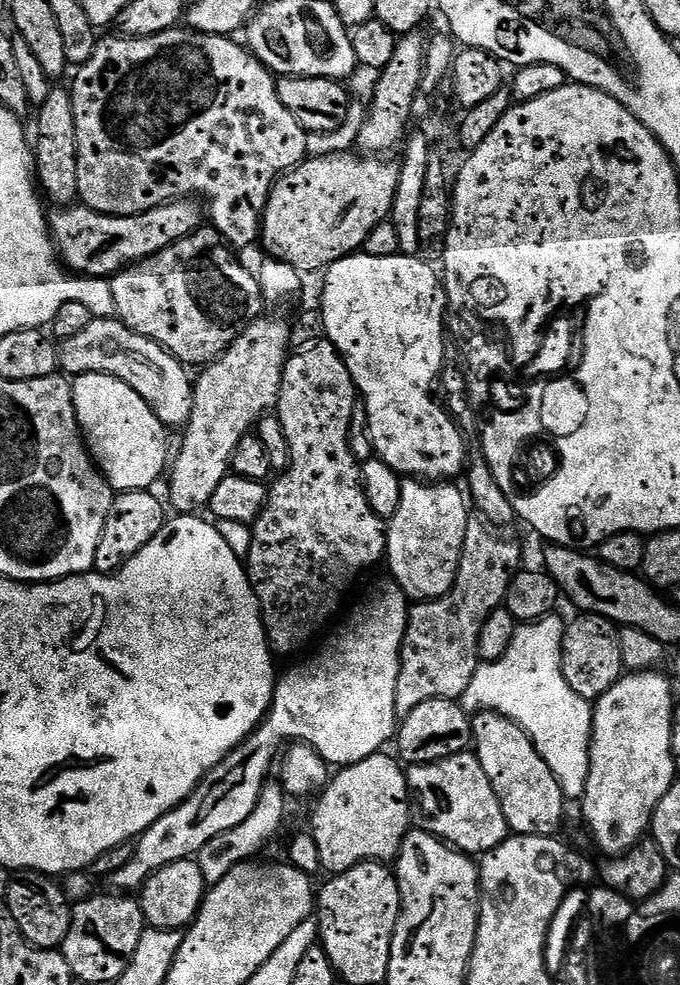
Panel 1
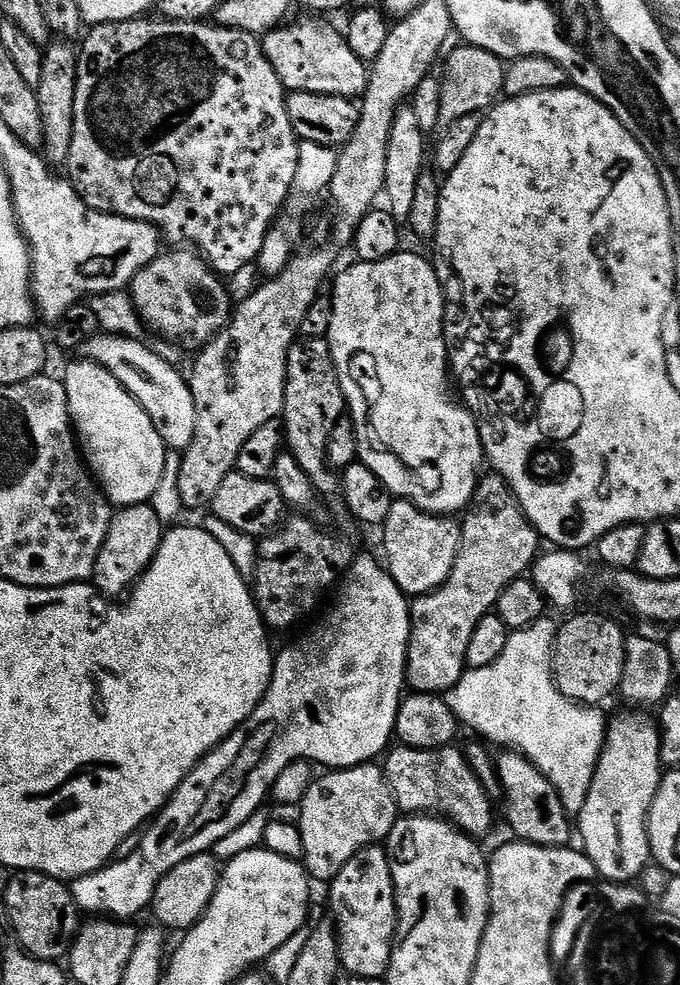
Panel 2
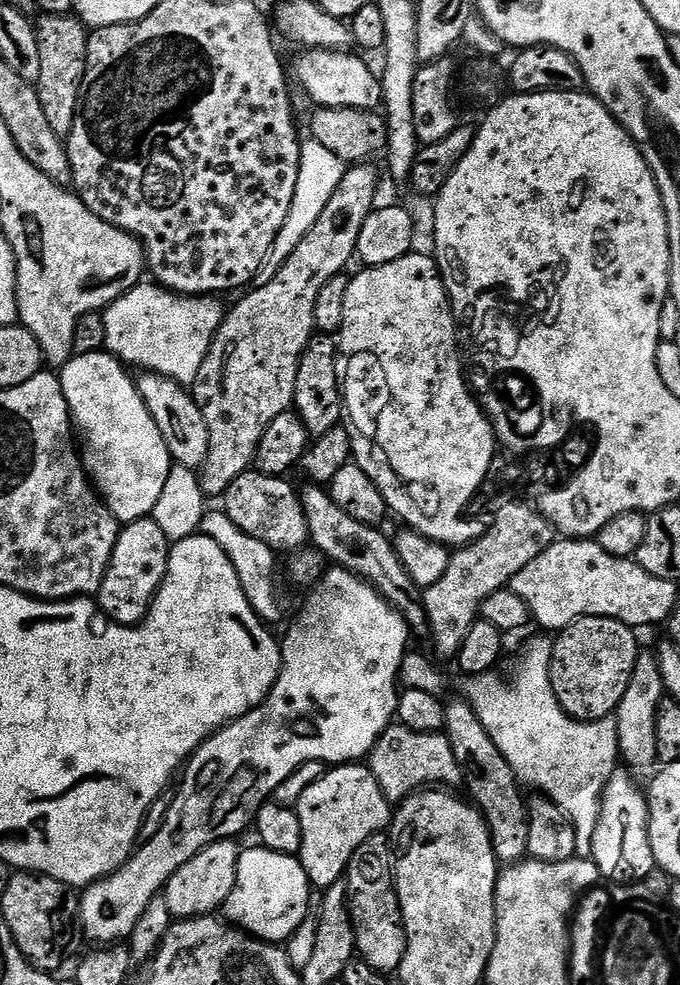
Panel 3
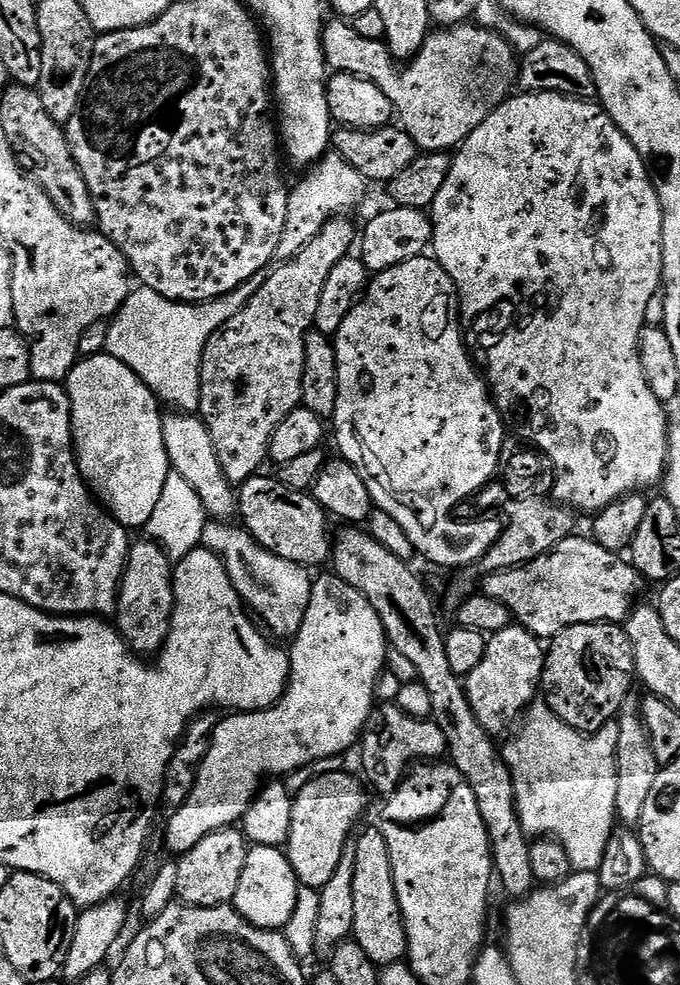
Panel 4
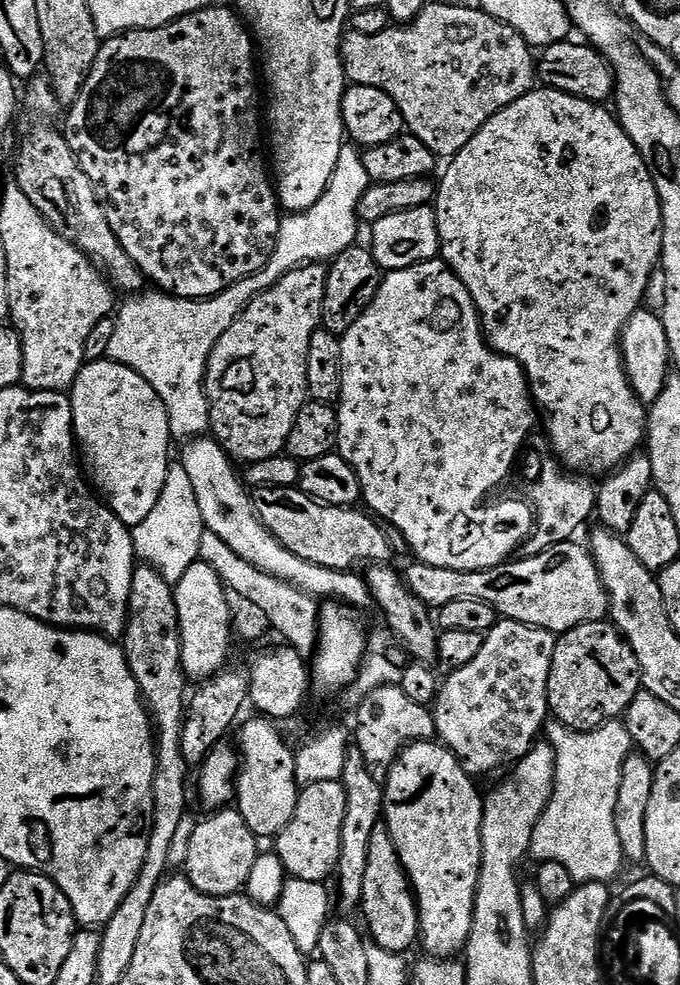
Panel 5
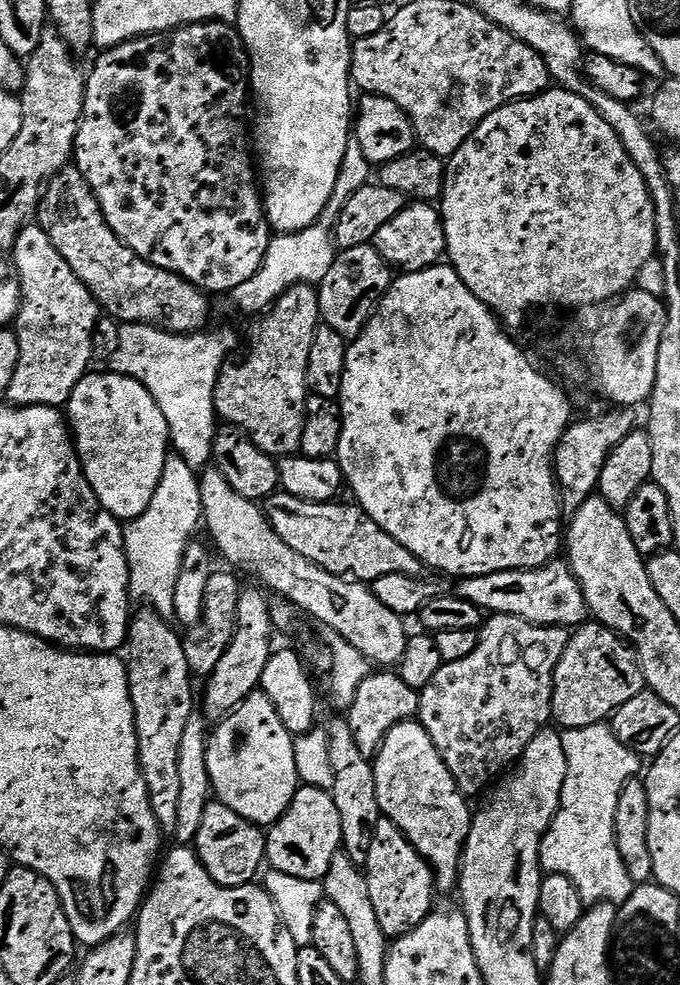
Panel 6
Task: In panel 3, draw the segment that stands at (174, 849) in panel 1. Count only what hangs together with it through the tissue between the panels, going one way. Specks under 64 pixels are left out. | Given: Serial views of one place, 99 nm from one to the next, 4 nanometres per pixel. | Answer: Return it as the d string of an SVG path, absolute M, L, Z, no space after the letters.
M335 566L329 567L327 571L325 571L323 575L321 575L320 580L316 583L316 585L314 585L311 591L307 593L307 596L308 601L306 601L305 604L301 606L300 613L297 614L296 621L294 621L293 624L289 626L288 633L285 634L284 640L282 636L282 643L280 644L280 673L278 674L278 678L275 680L275 682L273 682L272 689L270 690L270 694L268 695L268 697L266 697L261 702L261 704L258 705L257 708L255 708L254 710L250 710L246 713L246 715L241 716L240 719L225 724L224 727L220 729L220 731L216 732L212 736L209 736L208 739L205 740L204 743L201 744L200 747L192 753L190 757L190 763L187 765L187 767L183 769L182 772L182 777L184 776L184 781L181 782L180 788L177 787L175 789L176 797L174 798L174 804L170 806L169 813L166 814L165 821L162 822L162 826L158 834L154 835L154 838L150 838L150 840L145 844L139 845L139 847L137 847L135 851L133 851L131 855L129 855L128 861L124 865L122 865L122 867L115 869L108 876L102 877L102 879L100 879L98 882L94 882L93 884L87 885L87 887L83 889L84 896L82 892L82 895L79 897L78 900L80 906L78 924L79 927L82 929L83 935L85 932L85 934L88 935L94 943L96 943L93 945L112 946L115 945L117 942L127 941L132 935L134 926L138 926L138 918L142 918L142 914L146 910L146 906L150 906L150 902L152 901L152 899L163 893L164 886L168 883L170 877L172 877L174 873L179 870L179 868L181 868L182 866L186 866L186 862L190 862L190 858L194 858L194 854L198 854L206 846L210 846L211 844L213 844L214 842L218 842L219 840L231 840L233 838L239 837L239 832L242 831L243 828L247 826L247 824L249 827L249 825L253 823L256 811L258 811L258 809L260 809L261 806L263 806L264 804L269 803L269 801L273 799L275 791L278 790L278 786L280 786L282 782L286 782L286 780L290 778L290 776L294 774L297 770L299 770L299 768L302 767L303 764L323 761L324 764L328 766L339 766L342 764L350 764L353 762L363 761L365 757L367 757L369 753L371 753L372 747L378 742L378 738L381 736L381 734L383 734L383 732L388 729L388 725L393 723L396 714L396 701L398 699L398 677L400 674L400 667L402 666L402 658L404 657L404 653L409 651L410 648L410 644L408 644L408 635L410 636L410 629L406 621L402 619L398 612L394 611L393 608L388 605L388 603L386 602L386 598L382 598L382 594L378 594L378 590L376 588L372 587L372 585L370 584L367 584L361 576L356 576L355 574L353 574L353 572L351 572L350 570L346 570L345 568L338 568Z

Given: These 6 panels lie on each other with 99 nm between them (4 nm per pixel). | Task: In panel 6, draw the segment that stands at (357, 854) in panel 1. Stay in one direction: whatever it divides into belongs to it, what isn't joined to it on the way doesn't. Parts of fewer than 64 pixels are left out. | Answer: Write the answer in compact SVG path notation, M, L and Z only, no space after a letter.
M297 787L294 798L276 824L266 832L266 860L271 871L290 874L294 878L323 881L336 855L342 852L342 814L338 814L338 806L334 806L331 791L320 788Z

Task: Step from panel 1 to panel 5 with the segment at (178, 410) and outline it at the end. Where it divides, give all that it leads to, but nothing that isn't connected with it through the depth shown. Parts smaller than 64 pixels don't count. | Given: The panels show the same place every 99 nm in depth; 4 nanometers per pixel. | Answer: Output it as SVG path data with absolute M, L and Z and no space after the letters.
M197 438L187 441L181 448L184 449L178 456L178 463L185 468L190 478L205 529L213 531L239 558L282 582L292 584L299 592L305 592L313 598L338 600L356 610L372 604L368 581L363 575L355 576L357 573L352 570L339 572L314 562L306 562L298 558L298 554L290 554L290 550L282 547L278 538L274 538L274 534L270 534L270 530L260 523L249 489L242 483L241 473L240 476L236 473L237 465L216 439Z

